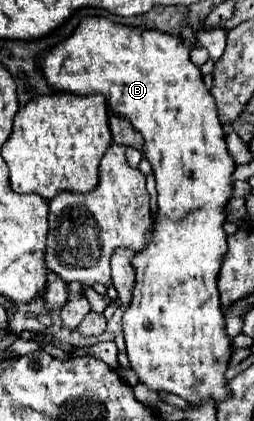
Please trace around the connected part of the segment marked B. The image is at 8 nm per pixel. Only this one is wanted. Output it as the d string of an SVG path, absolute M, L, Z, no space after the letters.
M86 17L78 29L62 43L40 55L44 77L56 91L76 95L100 93L106 97L110 109L126 117L136 131L142 133L142 153L152 165L158 189L158 215L146 247L132 257L136 271L136 285L132 303L122 317L126 355L130 367L152 391L168 391L190 405L202 405L208 399L214 403L228 397L228 383L224 371L228 369L232 347L226 337L226 321L218 297L218 271L226 255L226 205L232 197L232 173L236 163L228 153L222 123L218 119L212 93L202 81L200 69L190 61L190 49L174 35L156 29L136 29L116 25L106 17Z

